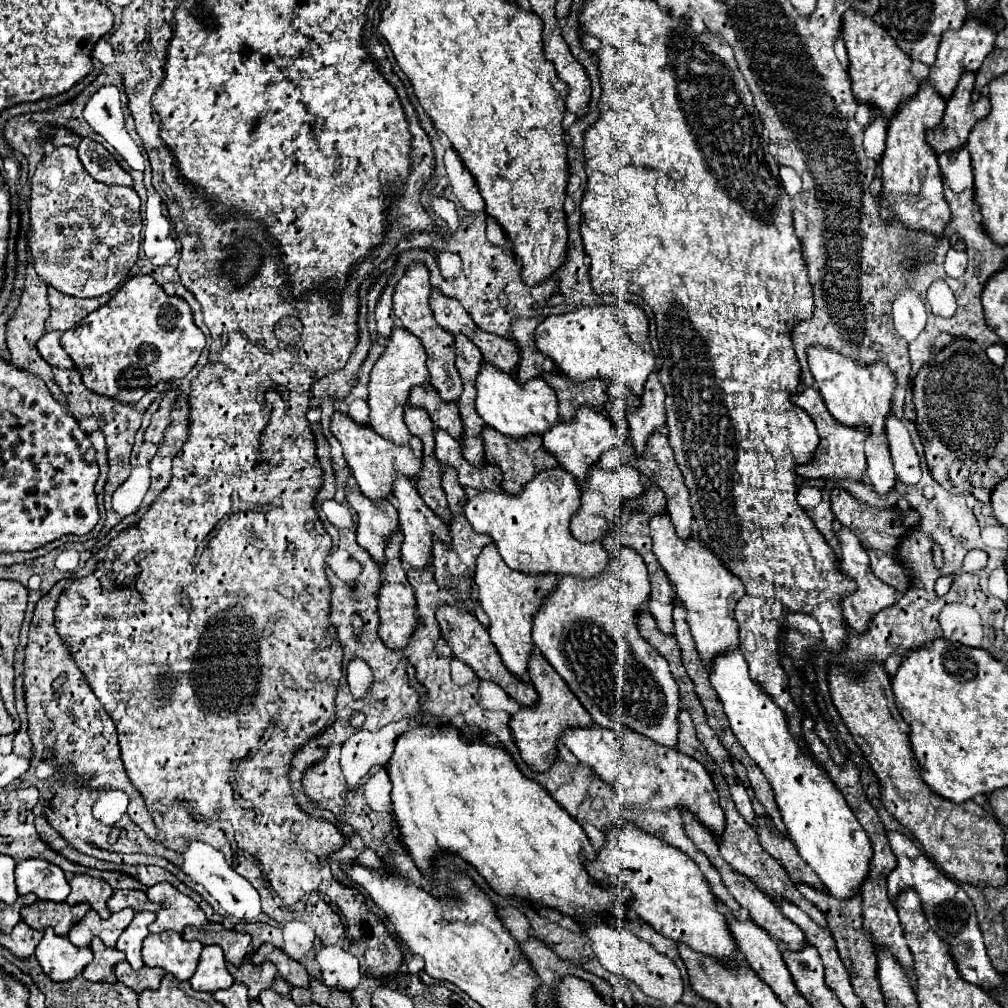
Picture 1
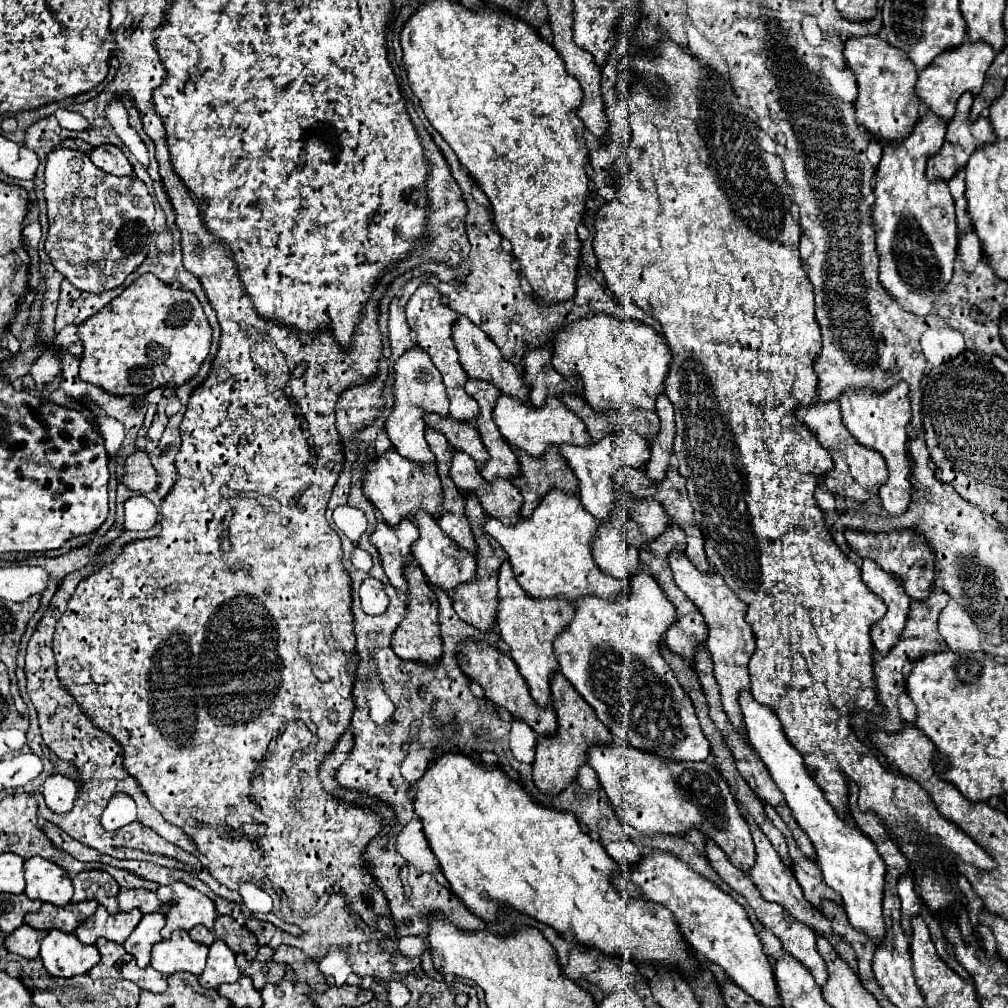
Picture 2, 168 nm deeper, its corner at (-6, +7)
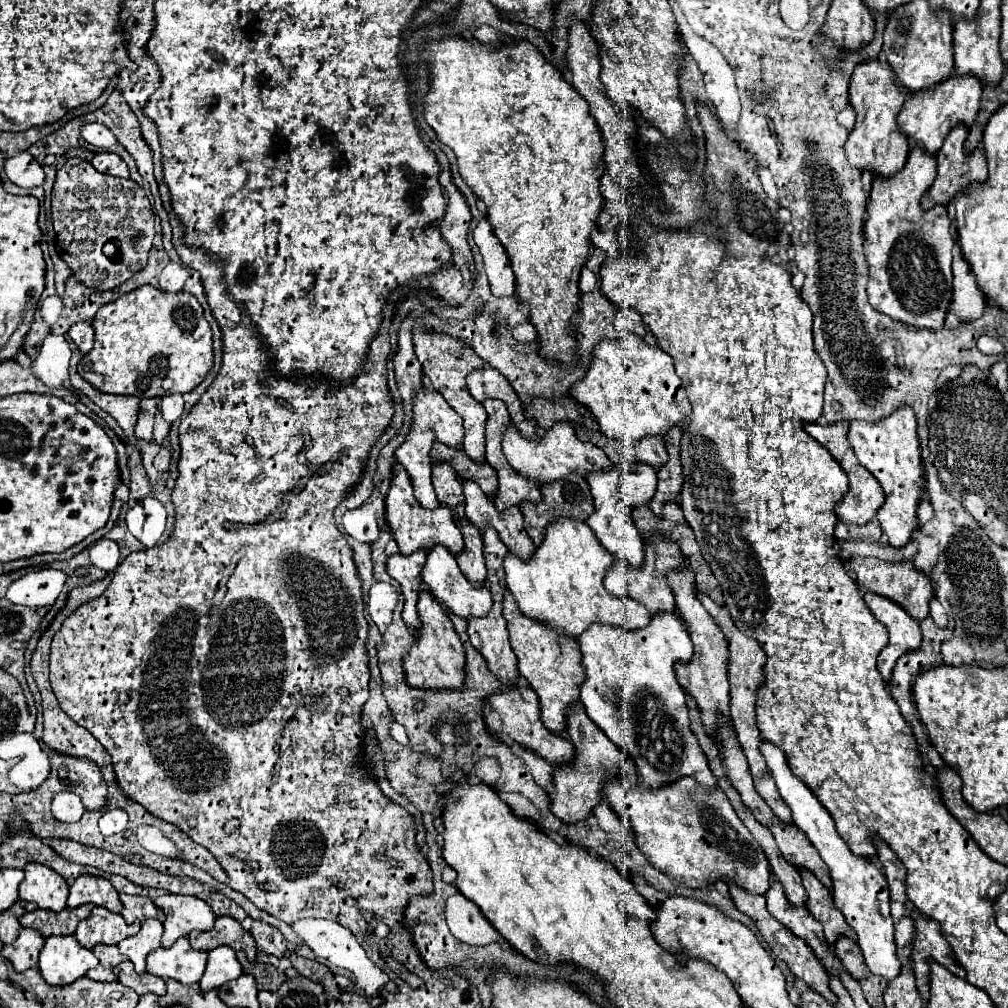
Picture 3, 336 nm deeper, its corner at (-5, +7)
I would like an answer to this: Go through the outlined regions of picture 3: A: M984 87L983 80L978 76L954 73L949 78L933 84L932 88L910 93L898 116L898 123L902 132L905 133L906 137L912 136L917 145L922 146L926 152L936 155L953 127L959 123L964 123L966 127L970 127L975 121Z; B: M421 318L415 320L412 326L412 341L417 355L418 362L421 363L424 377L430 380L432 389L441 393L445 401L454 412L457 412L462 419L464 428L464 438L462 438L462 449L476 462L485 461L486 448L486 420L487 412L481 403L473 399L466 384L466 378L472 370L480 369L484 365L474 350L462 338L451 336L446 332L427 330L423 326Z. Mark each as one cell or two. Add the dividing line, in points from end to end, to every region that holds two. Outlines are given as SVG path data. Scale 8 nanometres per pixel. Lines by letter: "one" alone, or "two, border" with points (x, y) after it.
A: one
B: one

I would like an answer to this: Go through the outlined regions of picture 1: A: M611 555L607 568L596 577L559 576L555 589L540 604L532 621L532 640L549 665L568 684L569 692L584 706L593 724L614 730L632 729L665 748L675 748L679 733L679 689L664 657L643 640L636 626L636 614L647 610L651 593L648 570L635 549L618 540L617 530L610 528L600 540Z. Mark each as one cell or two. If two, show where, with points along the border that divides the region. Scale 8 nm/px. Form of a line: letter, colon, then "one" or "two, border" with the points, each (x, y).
A: one

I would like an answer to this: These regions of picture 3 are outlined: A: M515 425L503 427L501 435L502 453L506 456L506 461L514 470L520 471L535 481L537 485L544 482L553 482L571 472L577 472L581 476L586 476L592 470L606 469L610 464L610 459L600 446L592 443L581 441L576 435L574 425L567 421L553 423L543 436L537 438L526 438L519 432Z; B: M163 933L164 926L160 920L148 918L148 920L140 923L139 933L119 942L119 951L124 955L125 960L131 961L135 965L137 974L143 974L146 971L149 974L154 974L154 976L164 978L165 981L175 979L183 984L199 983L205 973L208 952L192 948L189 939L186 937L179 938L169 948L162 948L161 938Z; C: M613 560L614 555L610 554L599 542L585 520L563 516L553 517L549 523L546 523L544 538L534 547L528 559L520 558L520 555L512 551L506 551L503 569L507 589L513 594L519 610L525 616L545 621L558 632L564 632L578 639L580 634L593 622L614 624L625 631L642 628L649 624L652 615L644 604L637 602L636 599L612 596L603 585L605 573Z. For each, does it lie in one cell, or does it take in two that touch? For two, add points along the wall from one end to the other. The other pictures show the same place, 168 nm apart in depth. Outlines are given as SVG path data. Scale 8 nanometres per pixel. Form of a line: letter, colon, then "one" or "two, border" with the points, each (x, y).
A: one
B: two, border (160, 947), (154, 949), (145, 958), (146, 970)
C: one

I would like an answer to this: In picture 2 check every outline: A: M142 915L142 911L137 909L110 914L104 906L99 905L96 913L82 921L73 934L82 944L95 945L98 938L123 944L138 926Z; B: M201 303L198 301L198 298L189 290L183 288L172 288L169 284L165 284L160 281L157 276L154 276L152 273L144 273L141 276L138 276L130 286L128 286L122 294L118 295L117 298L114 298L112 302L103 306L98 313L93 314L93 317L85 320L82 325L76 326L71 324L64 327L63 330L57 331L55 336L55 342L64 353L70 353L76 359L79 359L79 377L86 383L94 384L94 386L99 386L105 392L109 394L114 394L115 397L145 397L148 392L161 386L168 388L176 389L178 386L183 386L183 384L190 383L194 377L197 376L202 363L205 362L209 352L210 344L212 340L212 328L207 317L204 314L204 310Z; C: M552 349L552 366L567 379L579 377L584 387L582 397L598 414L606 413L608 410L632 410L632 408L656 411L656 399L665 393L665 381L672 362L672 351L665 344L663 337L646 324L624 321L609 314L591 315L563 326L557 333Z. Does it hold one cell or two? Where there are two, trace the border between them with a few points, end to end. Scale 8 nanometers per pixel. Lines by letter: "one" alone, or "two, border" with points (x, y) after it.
A: one
B: two, border (78, 326), (78, 337), (83, 345), (80, 359)
C: one

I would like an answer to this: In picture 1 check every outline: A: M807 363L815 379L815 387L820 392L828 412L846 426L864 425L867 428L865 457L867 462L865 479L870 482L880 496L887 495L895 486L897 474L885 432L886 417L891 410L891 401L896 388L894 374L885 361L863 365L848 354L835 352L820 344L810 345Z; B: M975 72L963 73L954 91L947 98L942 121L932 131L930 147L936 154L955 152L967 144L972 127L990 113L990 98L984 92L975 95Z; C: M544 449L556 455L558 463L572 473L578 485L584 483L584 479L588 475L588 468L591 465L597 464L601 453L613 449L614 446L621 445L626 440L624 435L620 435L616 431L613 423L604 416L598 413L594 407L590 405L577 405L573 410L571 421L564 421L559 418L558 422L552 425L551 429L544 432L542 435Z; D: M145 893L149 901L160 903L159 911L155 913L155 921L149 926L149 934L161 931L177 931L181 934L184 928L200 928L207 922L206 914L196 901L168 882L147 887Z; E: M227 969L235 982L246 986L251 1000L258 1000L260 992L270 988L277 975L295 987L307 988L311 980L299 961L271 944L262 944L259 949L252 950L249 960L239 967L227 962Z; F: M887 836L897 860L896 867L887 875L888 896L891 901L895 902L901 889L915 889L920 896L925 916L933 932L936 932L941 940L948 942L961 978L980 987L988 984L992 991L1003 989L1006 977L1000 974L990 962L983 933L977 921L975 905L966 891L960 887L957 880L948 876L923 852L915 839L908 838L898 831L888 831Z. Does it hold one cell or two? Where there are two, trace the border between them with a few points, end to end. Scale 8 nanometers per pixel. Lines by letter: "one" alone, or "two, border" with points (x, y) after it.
A: one
B: one
C: one
D: one
E: two, border (248, 960), (256, 964), (270, 961), (278, 974)
F: one

